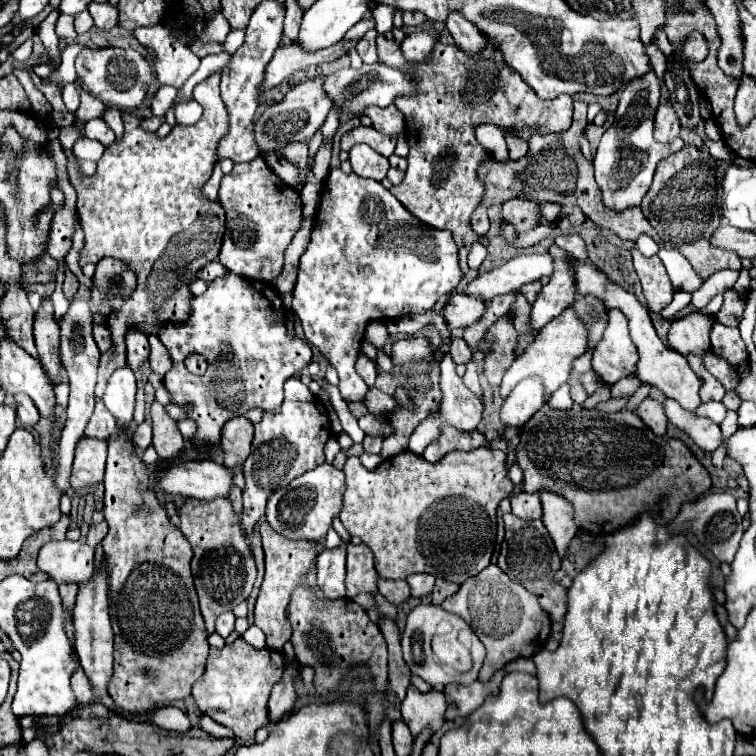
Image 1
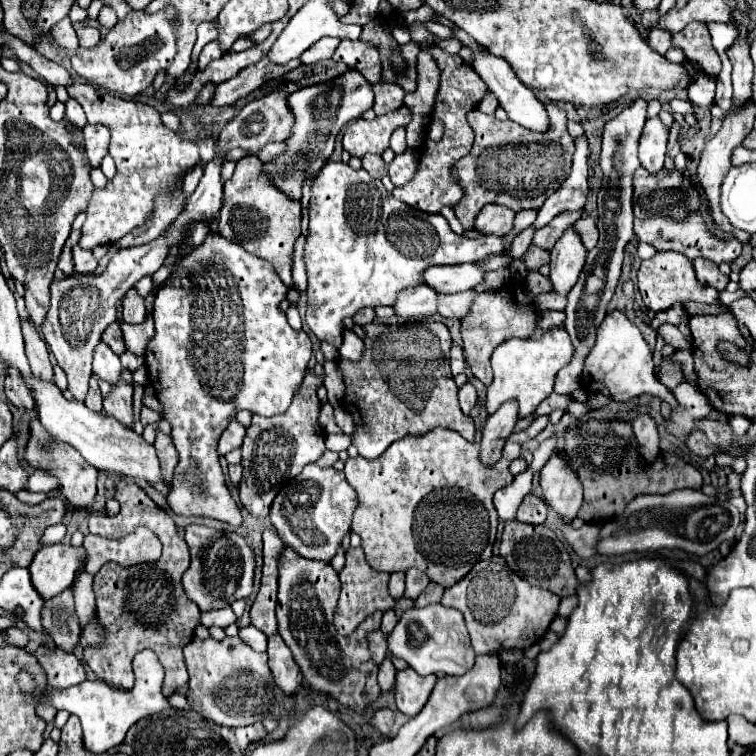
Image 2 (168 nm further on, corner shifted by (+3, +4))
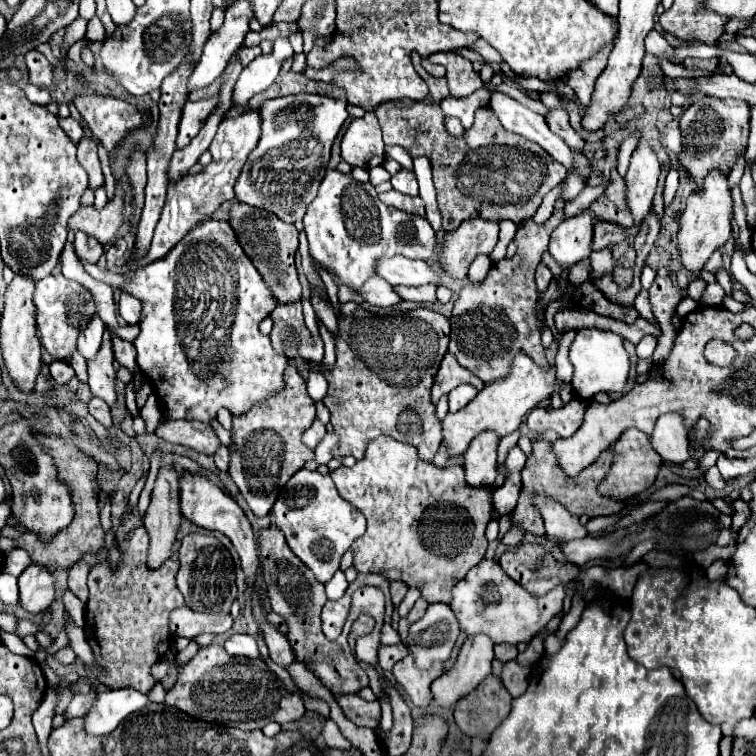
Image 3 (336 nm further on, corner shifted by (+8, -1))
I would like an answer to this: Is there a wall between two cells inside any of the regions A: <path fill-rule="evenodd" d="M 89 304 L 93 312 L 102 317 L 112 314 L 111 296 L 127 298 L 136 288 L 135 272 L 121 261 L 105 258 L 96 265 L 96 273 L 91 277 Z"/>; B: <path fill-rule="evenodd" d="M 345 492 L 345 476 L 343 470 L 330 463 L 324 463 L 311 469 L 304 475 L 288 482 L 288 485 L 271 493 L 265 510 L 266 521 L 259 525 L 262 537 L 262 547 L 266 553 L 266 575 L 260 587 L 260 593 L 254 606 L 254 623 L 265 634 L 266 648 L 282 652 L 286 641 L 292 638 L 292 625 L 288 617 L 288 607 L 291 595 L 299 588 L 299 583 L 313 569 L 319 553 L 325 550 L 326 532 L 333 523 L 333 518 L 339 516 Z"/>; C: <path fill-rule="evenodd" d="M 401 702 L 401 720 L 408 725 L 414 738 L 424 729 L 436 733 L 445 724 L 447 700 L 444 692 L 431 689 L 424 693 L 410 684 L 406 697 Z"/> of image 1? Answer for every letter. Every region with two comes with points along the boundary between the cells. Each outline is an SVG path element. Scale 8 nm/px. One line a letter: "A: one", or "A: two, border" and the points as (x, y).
A: one
B: two, border (266, 520), (273, 530), (289, 538), (315, 539), (322, 542)
C: one

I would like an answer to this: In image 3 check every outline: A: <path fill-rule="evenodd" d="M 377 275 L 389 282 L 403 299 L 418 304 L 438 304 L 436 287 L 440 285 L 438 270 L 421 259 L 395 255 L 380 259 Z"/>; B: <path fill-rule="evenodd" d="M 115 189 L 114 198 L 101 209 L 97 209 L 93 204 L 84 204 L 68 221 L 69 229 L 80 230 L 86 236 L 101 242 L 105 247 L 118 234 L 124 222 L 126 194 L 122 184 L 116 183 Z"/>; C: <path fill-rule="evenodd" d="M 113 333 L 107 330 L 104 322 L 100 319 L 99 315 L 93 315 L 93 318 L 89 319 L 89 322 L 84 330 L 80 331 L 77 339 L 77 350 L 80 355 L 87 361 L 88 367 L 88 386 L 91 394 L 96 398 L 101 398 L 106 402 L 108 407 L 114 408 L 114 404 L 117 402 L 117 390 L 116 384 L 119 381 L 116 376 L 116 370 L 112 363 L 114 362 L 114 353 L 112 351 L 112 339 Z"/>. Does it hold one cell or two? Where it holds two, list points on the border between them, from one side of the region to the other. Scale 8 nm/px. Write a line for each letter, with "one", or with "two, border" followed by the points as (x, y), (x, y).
A: two, border (436, 286), (427, 284), (414, 286), (397, 285), (395, 287)
B: one
C: two, border (106, 328), (103, 331), (96, 355), (87, 361)

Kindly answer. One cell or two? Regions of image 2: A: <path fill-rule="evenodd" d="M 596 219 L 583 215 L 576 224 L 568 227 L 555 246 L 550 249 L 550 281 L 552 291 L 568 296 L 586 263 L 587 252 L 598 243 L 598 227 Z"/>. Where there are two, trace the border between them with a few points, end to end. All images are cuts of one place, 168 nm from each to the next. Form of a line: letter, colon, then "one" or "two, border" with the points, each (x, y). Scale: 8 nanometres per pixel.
A: two, border (571, 226), (579, 234), (582, 244), (588, 251)

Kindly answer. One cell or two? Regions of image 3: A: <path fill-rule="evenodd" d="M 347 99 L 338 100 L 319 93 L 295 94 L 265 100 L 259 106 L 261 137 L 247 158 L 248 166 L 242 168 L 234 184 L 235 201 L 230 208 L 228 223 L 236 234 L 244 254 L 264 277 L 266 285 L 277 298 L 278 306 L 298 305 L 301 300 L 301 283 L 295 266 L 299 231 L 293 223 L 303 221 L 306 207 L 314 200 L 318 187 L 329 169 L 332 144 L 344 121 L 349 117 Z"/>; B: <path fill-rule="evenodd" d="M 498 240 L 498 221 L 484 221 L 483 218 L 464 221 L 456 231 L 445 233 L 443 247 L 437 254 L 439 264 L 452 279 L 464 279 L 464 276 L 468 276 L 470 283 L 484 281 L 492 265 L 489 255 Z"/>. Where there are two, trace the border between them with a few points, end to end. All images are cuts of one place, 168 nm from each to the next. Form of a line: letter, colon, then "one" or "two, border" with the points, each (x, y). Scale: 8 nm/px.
A: two, border (236, 200), (266, 209), (284, 221), (292, 223)
B: two, border (488, 255), (479, 254), (469, 264), (466, 272), (467, 275)

